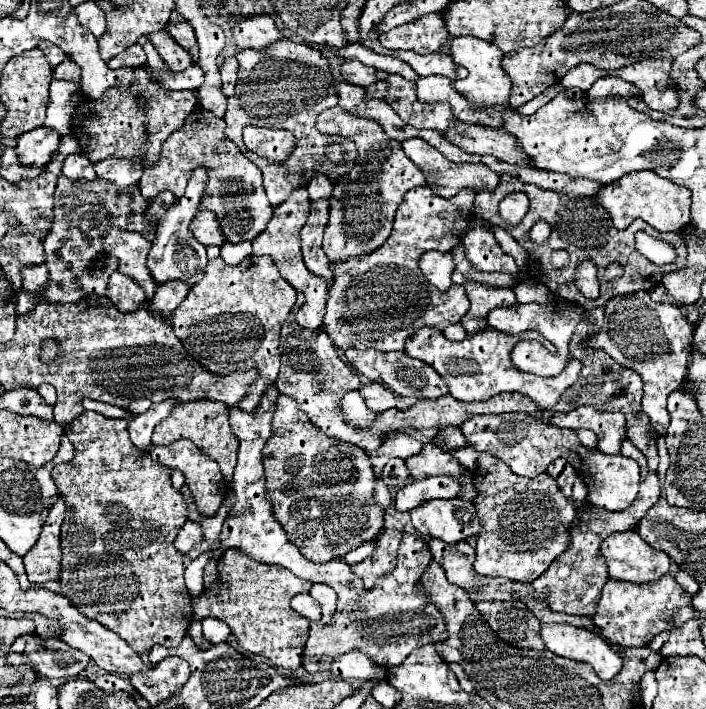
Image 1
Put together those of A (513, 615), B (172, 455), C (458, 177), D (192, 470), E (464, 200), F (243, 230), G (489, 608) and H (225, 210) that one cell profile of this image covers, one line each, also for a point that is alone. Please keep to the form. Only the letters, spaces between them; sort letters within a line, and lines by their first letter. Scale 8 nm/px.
A G
B D
C
E
F H

